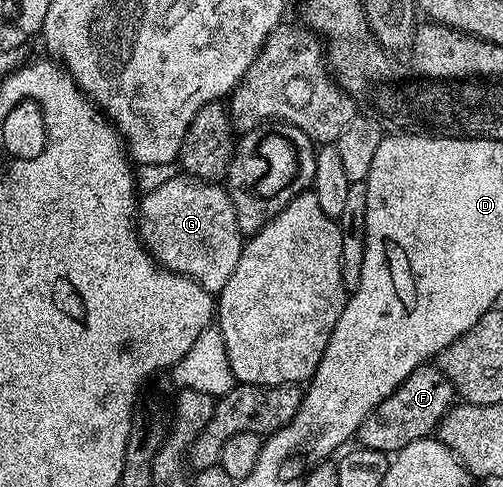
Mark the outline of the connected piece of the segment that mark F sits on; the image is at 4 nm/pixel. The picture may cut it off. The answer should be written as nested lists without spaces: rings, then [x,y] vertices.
[[[429,362],[418,366],[390,398],[386,398],[362,422],[357,430],[355,439],[359,447],[369,448],[395,454],[402,450],[402,446],[410,446],[410,442],[431,437],[439,429],[442,418],[454,406],[457,399],[456,389],[453,388],[450,378],[442,374],[442,370],[435,363]]]

